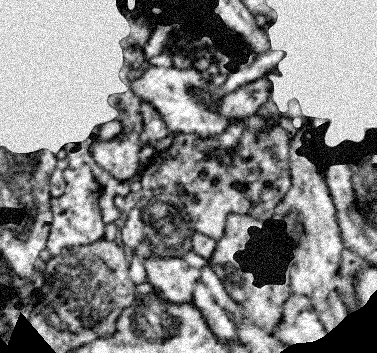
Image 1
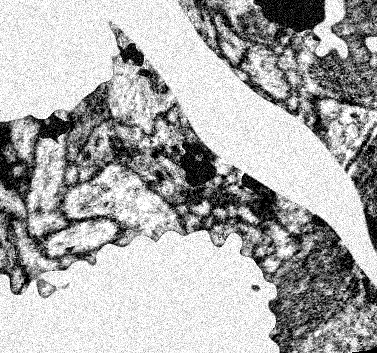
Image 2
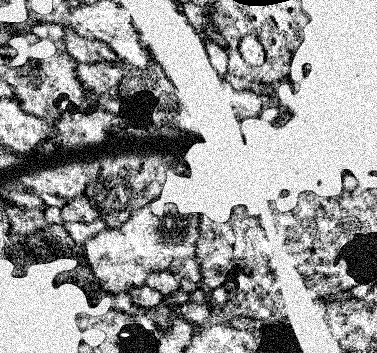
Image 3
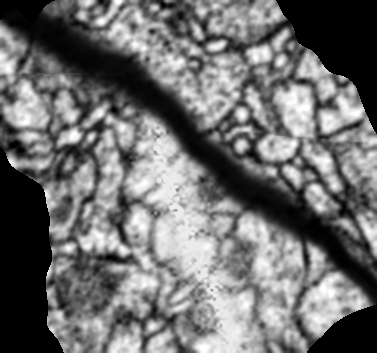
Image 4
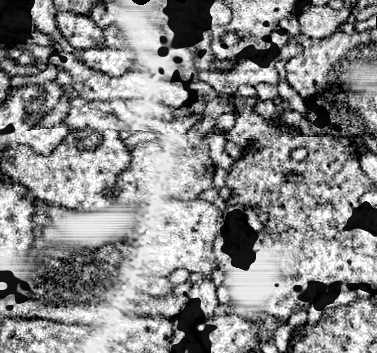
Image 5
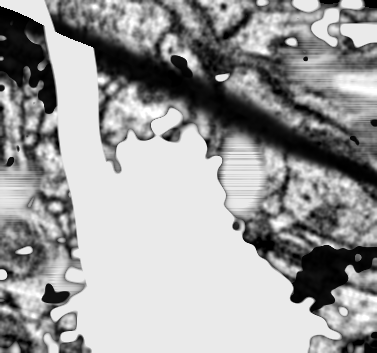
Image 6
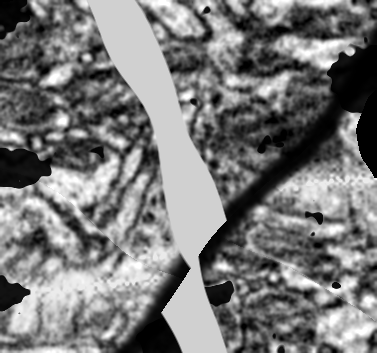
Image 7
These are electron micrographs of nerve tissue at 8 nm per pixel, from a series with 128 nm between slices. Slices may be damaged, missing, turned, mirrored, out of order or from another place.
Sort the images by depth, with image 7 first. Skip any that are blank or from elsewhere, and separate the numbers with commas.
7, 6, 1, 2, 4, 5, 3

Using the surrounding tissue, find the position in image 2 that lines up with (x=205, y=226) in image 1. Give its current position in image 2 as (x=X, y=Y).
(x=170, y=134)

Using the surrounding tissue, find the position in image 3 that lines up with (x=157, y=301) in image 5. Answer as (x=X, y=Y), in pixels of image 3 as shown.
(x=132, y=307)

